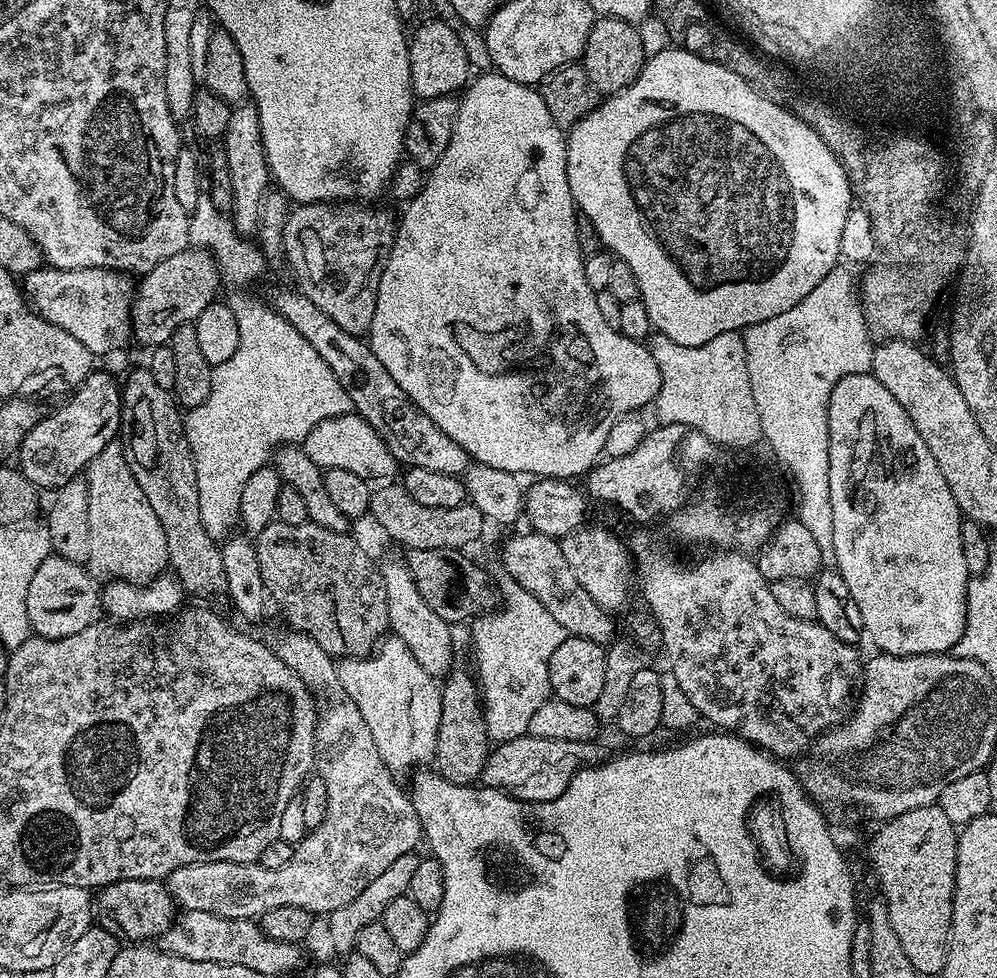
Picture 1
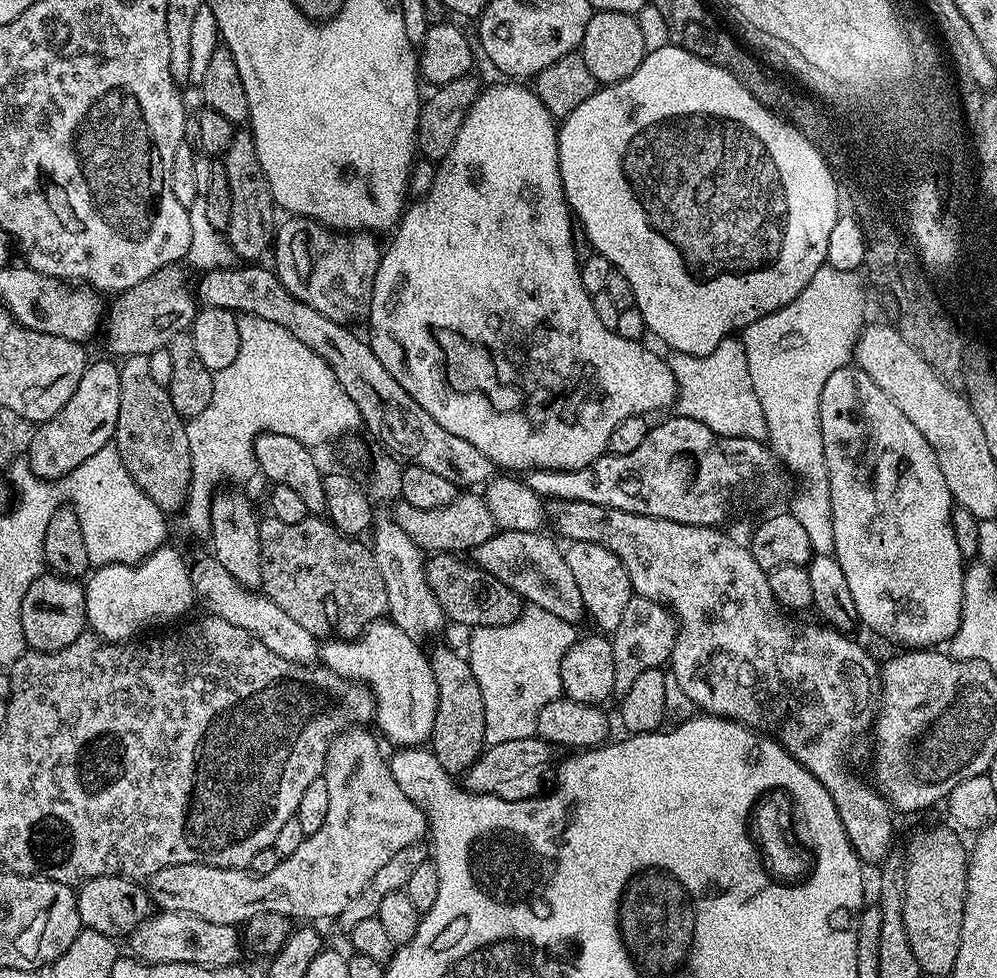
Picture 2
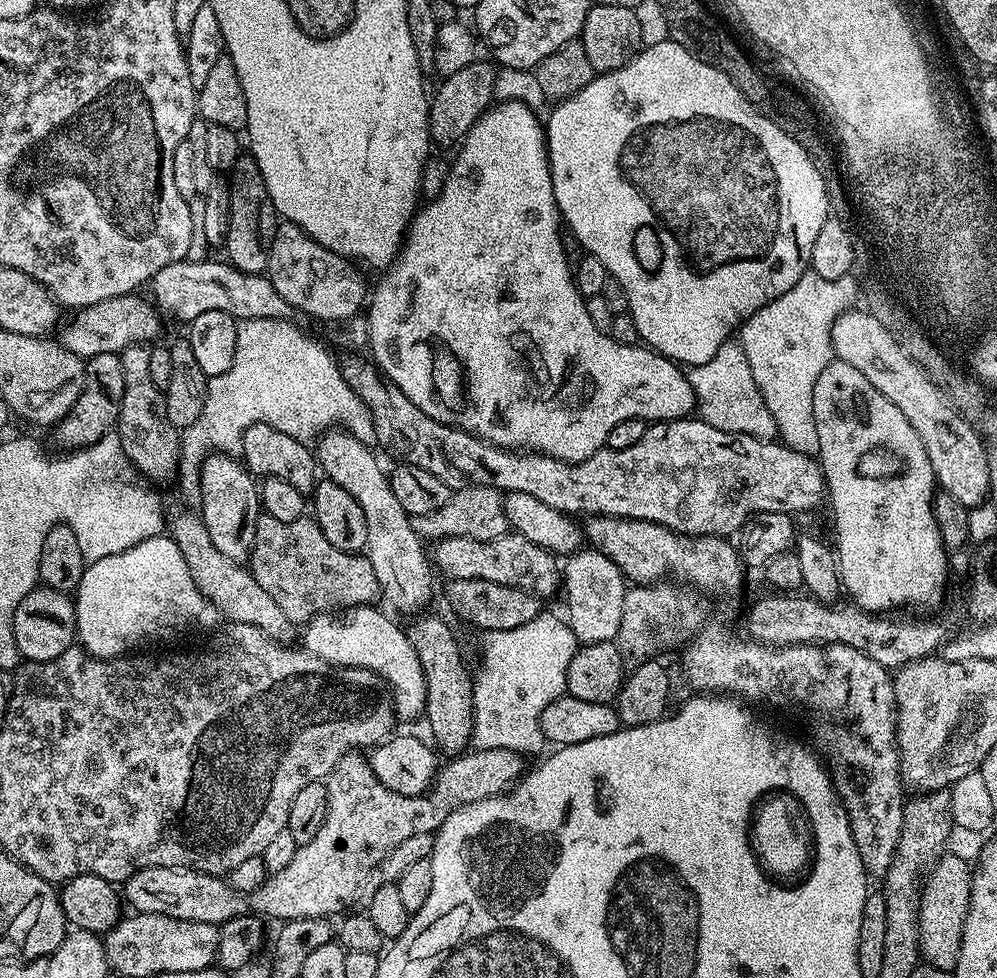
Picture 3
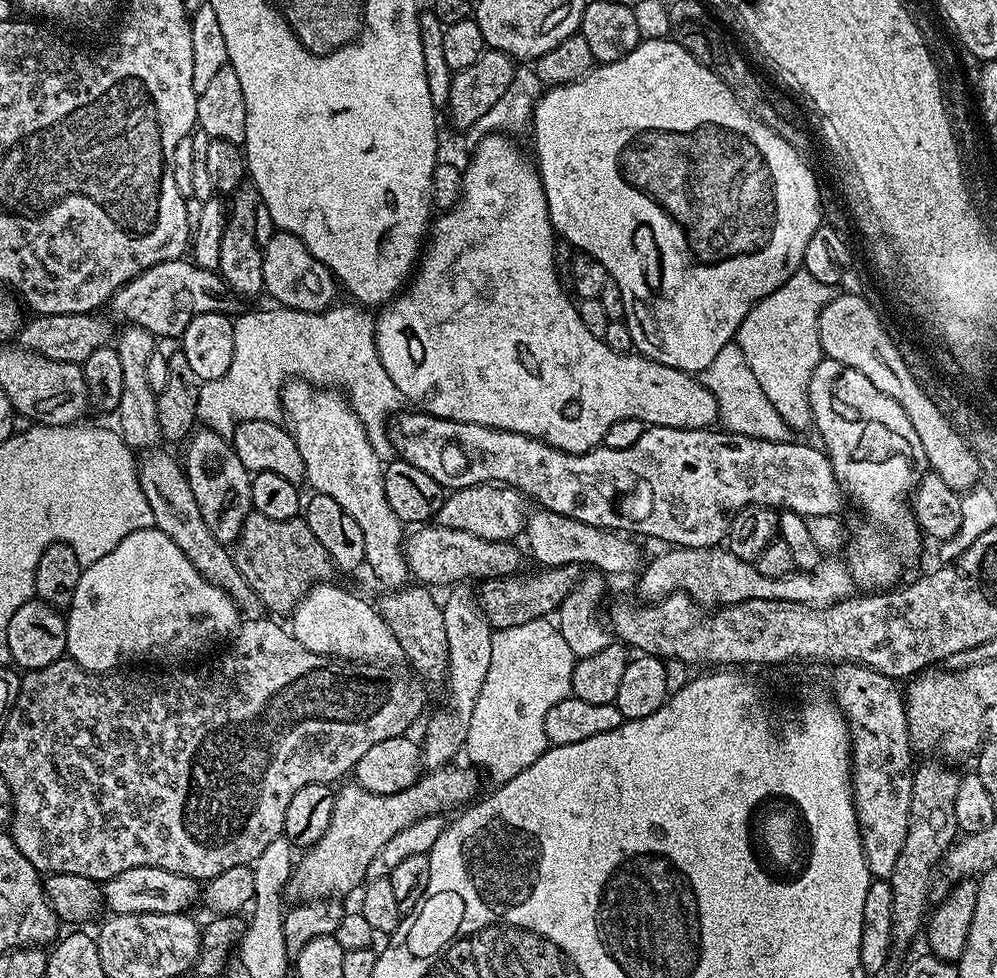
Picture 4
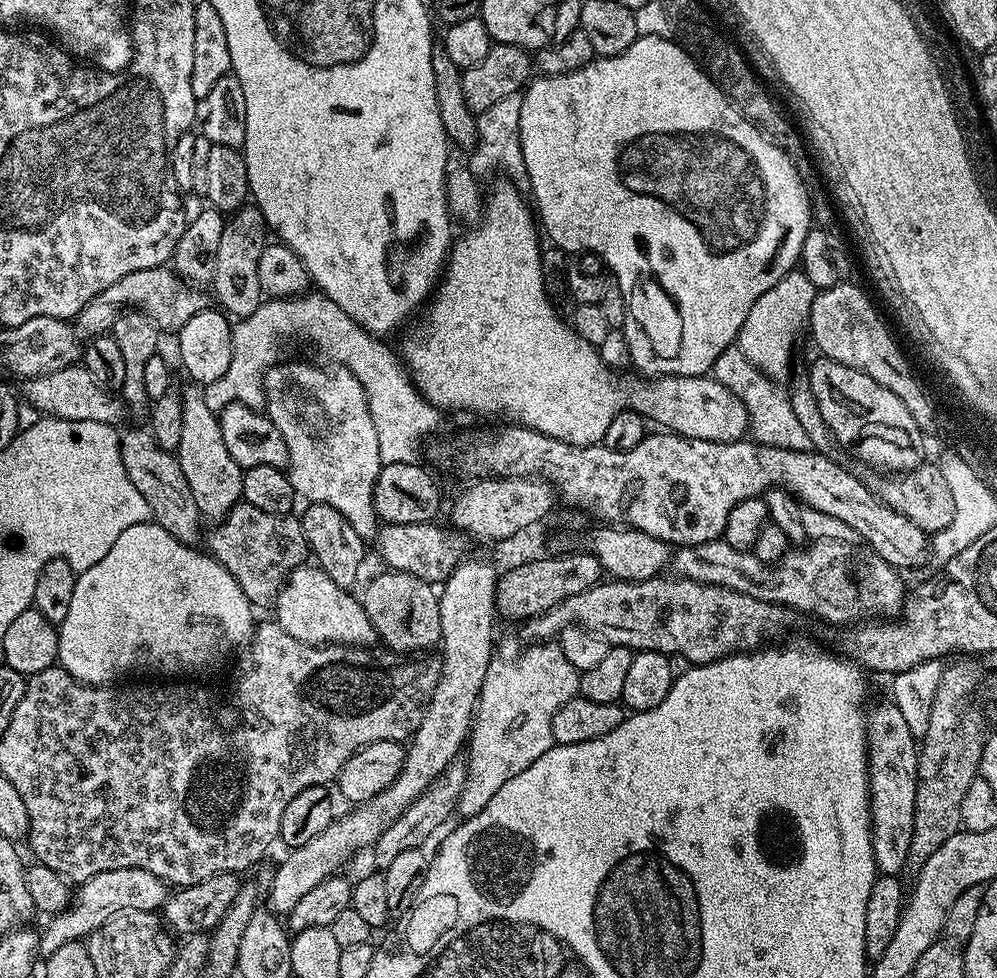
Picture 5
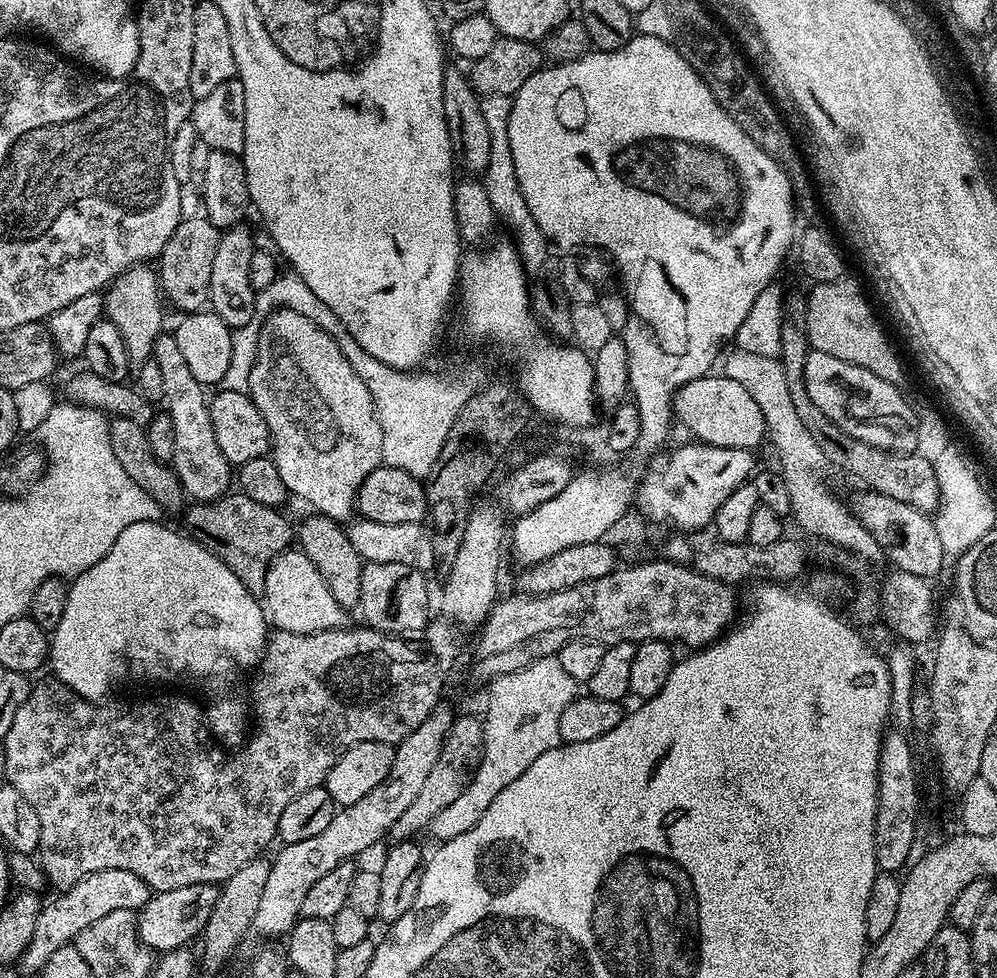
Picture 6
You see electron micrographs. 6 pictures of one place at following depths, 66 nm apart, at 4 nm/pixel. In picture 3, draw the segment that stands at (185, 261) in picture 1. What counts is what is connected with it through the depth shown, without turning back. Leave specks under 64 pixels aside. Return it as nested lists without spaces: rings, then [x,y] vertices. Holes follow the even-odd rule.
[[[133,294],[106,298],[106,302],[94,302],[94,306],[75,309],[69,315],[72,317],[68,321],[65,319],[59,325],[58,343],[66,350],[70,350],[70,354],[87,358],[94,354],[111,352],[119,354],[135,344],[152,342],[152,339],[160,332],[161,317],[147,303],[144,305],[138,297],[139,295]]]

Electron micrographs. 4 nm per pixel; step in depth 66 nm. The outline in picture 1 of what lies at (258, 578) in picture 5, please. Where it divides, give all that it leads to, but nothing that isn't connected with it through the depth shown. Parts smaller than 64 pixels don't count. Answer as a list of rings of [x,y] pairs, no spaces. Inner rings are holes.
[[[275,519],[255,539],[258,566],[262,566],[262,582],[265,593],[276,599],[295,631],[306,634],[334,658],[359,658],[371,656],[381,640],[385,639],[388,627],[386,606],[386,582],[384,573],[368,557],[368,552],[348,532],[326,530],[311,522],[302,526],[286,526]]]

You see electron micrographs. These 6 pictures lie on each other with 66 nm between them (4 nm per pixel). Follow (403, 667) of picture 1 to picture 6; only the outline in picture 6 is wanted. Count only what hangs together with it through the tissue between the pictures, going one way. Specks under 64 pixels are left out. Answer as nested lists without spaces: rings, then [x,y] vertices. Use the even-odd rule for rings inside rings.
[[[299,550],[282,552],[273,558],[266,574],[262,607],[267,619],[282,632],[314,634],[342,628],[346,624],[346,609],[334,602],[334,594],[330,594],[330,586],[326,586],[314,562],[310,562],[310,558],[306,558],[306,554]]]

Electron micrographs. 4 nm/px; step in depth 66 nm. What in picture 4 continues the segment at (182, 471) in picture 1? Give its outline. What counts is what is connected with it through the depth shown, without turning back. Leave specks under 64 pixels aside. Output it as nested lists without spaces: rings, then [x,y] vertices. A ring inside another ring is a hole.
[[[128,326],[125,329],[125,332],[121,336],[119,333],[114,340],[116,353],[122,361],[122,398],[118,409],[118,431],[133,450],[155,448],[162,440],[158,426],[158,394],[150,390],[150,381],[146,378],[146,362],[150,362],[150,358],[158,351],[158,340],[144,328]]]

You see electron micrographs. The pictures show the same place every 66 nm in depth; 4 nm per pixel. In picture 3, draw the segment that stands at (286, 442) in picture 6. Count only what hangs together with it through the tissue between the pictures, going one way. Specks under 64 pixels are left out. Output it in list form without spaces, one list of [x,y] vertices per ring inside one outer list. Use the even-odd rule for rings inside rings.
[[[329,430],[314,444],[318,468],[327,479],[338,482],[346,494],[358,502],[366,518],[366,555],[380,583],[383,599],[389,600],[400,612],[419,613],[432,600],[433,567],[426,553],[425,541],[412,529],[412,521],[394,498],[387,471],[380,469],[373,449],[358,442],[347,430]]]

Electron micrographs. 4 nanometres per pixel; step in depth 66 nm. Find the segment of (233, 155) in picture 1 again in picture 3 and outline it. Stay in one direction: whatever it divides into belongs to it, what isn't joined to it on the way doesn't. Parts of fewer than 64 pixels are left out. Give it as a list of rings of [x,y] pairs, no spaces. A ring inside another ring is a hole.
[[[242,154],[238,158],[236,167],[230,173],[228,193],[230,194],[230,218],[228,233],[222,245],[223,251],[228,251],[227,263],[233,264],[246,274],[263,273],[268,266],[268,255],[278,227],[278,217],[270,202],[266,182],[262,182],[262,174],[251,155]]]

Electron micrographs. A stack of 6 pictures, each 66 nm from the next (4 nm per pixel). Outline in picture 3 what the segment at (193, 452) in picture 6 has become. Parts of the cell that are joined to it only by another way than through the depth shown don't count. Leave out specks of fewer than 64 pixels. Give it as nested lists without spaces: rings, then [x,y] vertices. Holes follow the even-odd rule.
[[[212,452],[200,468],[200,517],[217,550],[222,550],[226,558],[244,564],[252,555],[254,530],[262,515],[260,490],[257,477],[253,476],[239,459],[226,452]]]

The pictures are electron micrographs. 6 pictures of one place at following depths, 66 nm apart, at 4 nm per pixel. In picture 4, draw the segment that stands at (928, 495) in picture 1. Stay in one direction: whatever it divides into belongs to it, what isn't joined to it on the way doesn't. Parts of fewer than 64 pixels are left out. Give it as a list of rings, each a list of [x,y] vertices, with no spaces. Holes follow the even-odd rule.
[[[822,358],[810,378],[808,401],[818,410],[818,428],[824,452],[843,488],[845,497],[868,515],[868,524],[856,540],[856,549],[846,563],[857,587],[864,590],[888,590],[897,583],[900,571],[920,552],[922,533],[909,503],[912,491],[929,471],[922,441],[914,434],[906,410],[886,398],[870,378]]]

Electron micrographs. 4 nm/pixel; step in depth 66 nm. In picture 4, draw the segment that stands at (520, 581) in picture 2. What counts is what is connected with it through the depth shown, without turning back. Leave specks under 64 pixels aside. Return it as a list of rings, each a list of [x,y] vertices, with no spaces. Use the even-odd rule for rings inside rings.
[[[437,523],[409,531],[403,546],[409,573],[415,579],[417,576],[421,585],[433,589],[440,588],[443,584],[460,586],[472,582],[468,580],[503,580],[504,577],[517,575],[521,571],[520,552],[515,548],[515,543],[478,538],[478,534],[466,534],[466,530],[450,530]]]

